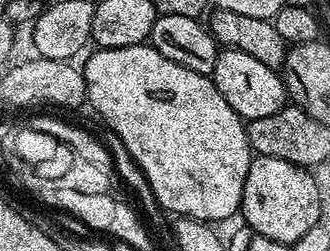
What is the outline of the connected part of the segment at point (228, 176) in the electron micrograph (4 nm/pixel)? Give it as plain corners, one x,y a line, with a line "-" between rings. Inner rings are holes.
150,43
142,45
131,45
130,47
118,47
117,49
97,48
96,53
87,54
88,62
82,65
87,89
87,104
92,104
100,112
100,117
117,133
119,144
124,145
126,151
132,156
137,168
144,173
148,186
151,189
151,196
156,197
156,201
164,209
169,209
172,215
189,217
196,221
207,223
217,223
224,221
227,217
237,216
240,213
240,200
242,191
246,183
246,175
250,171
250,163
254,156
252,148
248,146
248,131
245,122
232,110
230,103
218,91
216,84
212,82
211,76
205,75
199,69
191,69
174,59
166,59

